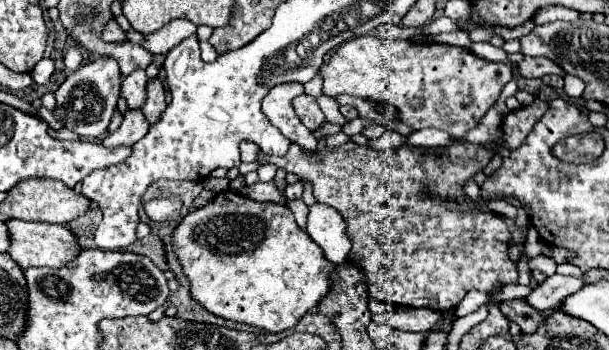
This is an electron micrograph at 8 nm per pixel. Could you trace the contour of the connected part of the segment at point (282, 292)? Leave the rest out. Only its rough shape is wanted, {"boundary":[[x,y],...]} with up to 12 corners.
{"boundary":[[226,190],[174,230],[208,312],[268,332],[336,264],[288,206]]}

